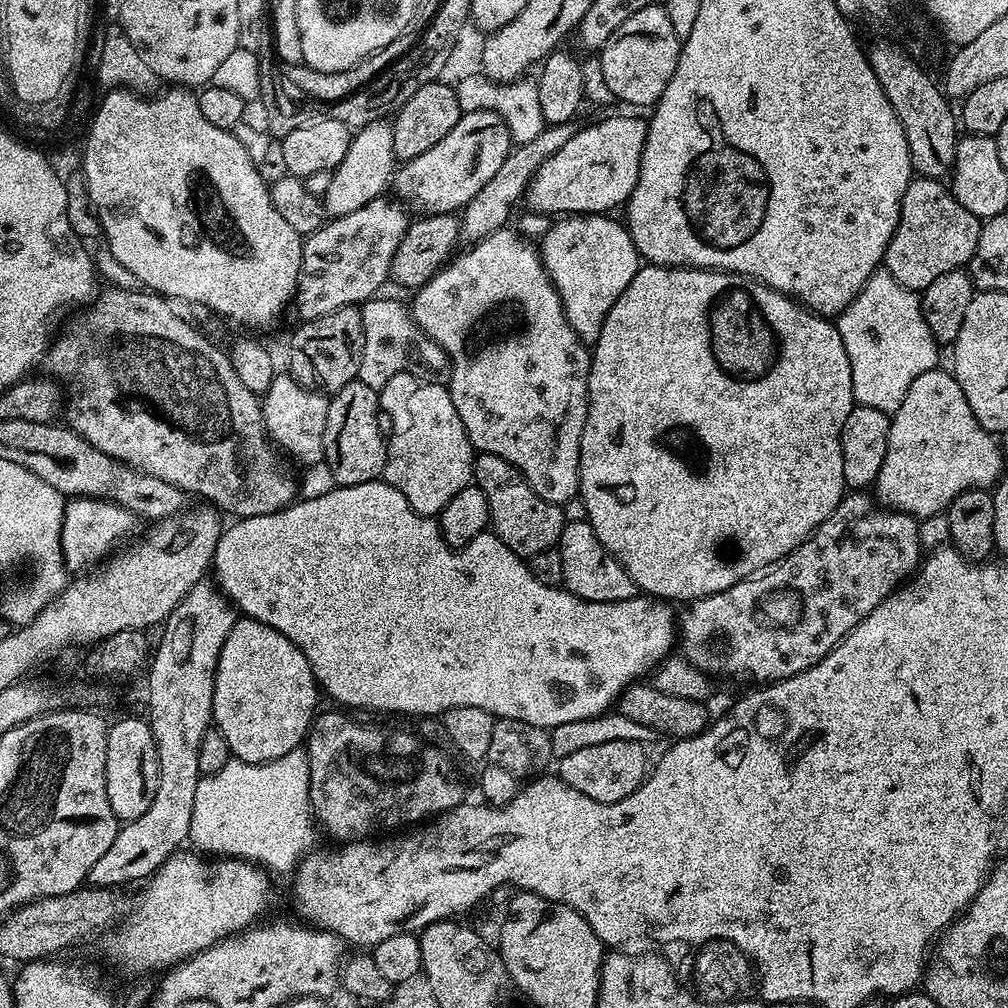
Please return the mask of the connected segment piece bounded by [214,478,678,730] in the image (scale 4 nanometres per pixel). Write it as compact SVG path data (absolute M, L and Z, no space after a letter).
M377 478L366 482L365 484L345 484L332 488L326 494L322 494L322 498L310 498L309 500L300 498L288 505L287 508L280 509L279 512L272 512L268 516L245 516L232 522L232 525L225 527L220 534L220 541L216 547L214 557L214 572L216 568L215 583L221 592L232 601L233 605L247 619L257 620L266 626L270 626L274 630L278 630L286 638L290 638L290 642L294 642L294 646L298 646L302 650L302 654L306 658L306 662L310 662L310 670L314 674L317 685L321 689L324 688L337 700L345 709L348 708L369 708L372 712L405 712L408 716L432 716L442 714L447 708L454 706L478 706L482 710L486 710L493 718L501 720L521 720L522 722L530 722L539 728L551 729L554 726L562 726L562 722L578 722L586 718L594 718L602 716L609 711L619 700L621 692L628 688L631 684L637 683L641 678L647 677L649 673L655 669L656 665L668 659L673 651L674 645L678 640L678 620L667 603L659 598L653 598L647 594L637 594L623 600L622 602L590 602L583 600L573 594L573 592L565 590L563 587L551 588L550 586L542 586L542 582L538 582L538 578L534 578L534 574L528 569L527 563L518 555L514 554L514 550L510 550L510 546L506 546L506 542L502 542L495 532L489 530L478 534L478 538L474 538L474 542L470 542L462 549L451 548L442 538L439 523L433 517L418 514L410 506L410 502L406 502L406 498L402 498L402 494L398 494L398 490L394 490L394 486L385 484L383 479Z

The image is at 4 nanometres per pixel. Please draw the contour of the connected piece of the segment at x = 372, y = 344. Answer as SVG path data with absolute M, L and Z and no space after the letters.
M373 297L361 305L363 326L362 362L357 379L371 389L381 391L396 374L420 371L436 374L449 367L450 361L441 347L418 327L407 305L394 298Z

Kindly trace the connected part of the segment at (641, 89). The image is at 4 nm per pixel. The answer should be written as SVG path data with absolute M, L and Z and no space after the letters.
M659 3L646 10L638 10L638 14L630 14L630 18L610 34L598 53L603 77L613 97L628 104L655 105L678 66L681 43L682 37L674 34L670 17Z

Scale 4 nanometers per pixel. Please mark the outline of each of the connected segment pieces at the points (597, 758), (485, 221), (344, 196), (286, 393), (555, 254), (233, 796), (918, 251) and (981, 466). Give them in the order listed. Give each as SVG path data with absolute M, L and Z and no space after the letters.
M641 741L634 742L601 742L598 746L586 746L574 754L559 757L559 779L566 782L578 794L586 794L594 802L613 804L626 798L635 788L640 787L646 779L650 768L648 756L644 753L645 745Z
M549 124L544 127L542 134L538 138L530 138L530 142L516 144L512 151L508 153L506 162L502 162L502 167L498 169L498 174L470 198L470 202L465 204L462 215L459 217L461 229L469 236L469 241L475 242L484 240L492 232L497 232L499 228L505 227L509 223L508 215L512 212L512 207L516 204L516 199L523 197L528 188L529 181L536 173L538 166L558 150L558 146L563 146L565 142L570 142L570 138L577 132L577 125L571 124Z
M388 120L370 122L370 126L359 129L353 135L350 150L346 150L346 158L331 171L330 186L326 186L322 197L323 211L332 218L345 216L362 210L371 200L381 199L385 195L384 187L389 187L396 163L394 134Z
M277 374L262 394L262 419L267 439L281 453L289 452L284 454L293 461L301 460L301 465L321 463L324 458L328 401L329 397L325 393L312 392L299 384L290 374Z
M608 214L565 215L549 227L538 244L540 260L560 296L566 318L589 346L595 345L602 334L606 314L610 314L622 290L630 286L630 278L642 267L627 227L612 218Z
M303 747L290 750L290 754L265 764L251 764L233 758L226 766L222 766L222 770L201 775L198 790L194 793L194 814L190 814L188 840L193 849L204 854L250 860L272 874L295 873L296 865L309 851L308 835L311 834L312 828L314 829L308 806L309 794L310 766L307 751Z
M917 175L906 186L898 226L888 243L883 267L902 286L922 290L955 268L971 265L980 237L981 217L970 214L951 194L949 185L930 176Z
M937 366L926 374L918 374L902 398L902 406L891 413L886 442L886 458L874 485L874 496L883 507L893 512L905 512L908 516L923 518L941 515L962 494L971 488L991 489L1001 476L1005 475L1004 456L997 437L987 432L974 418L974 410L962 394L951 371Z

